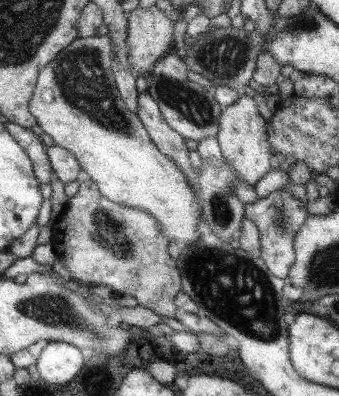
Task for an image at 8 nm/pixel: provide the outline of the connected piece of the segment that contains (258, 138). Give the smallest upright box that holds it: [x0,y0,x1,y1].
[215,95,272,186]

